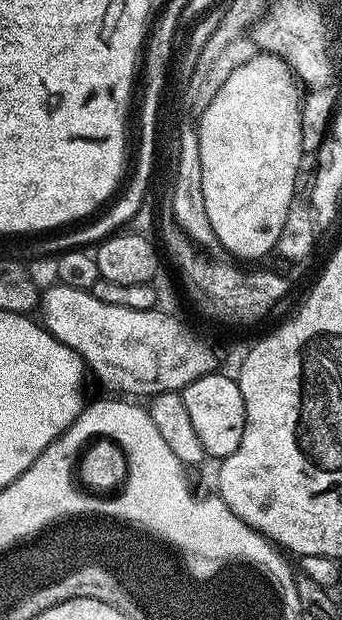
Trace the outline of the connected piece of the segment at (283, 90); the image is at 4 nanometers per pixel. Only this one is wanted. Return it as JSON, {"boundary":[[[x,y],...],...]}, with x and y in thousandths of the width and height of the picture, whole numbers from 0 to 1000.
{"boundary":[[[751,89],[678,111],[661,131],[635,137],[617,168],[573,200],[591,269],[585,315],[596,339],[608,339],[608,358],[620,358],[640,395],[708,419],[754,419],[810,402],[819,371],[830,371],[830,352],[842,352],[842,332],[865,315],[860,295],[871,290],[871,269],[889,258],[860,135],[848,123],[836,123],[836,108],[813,103],[819,92]]]}

